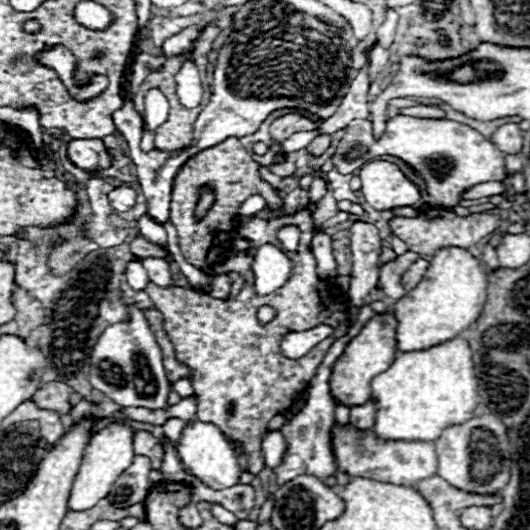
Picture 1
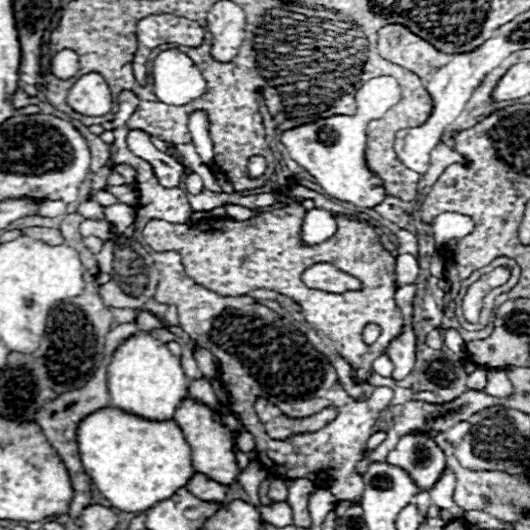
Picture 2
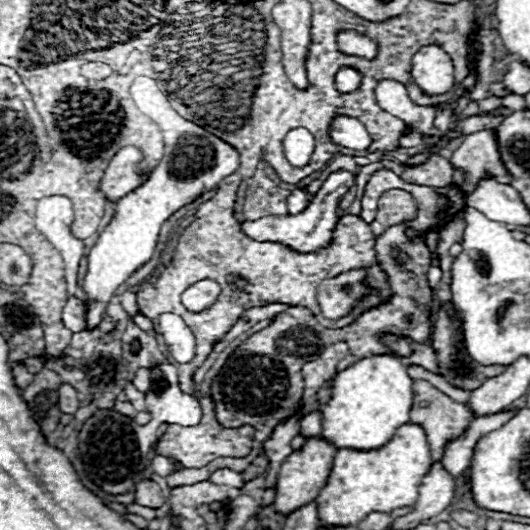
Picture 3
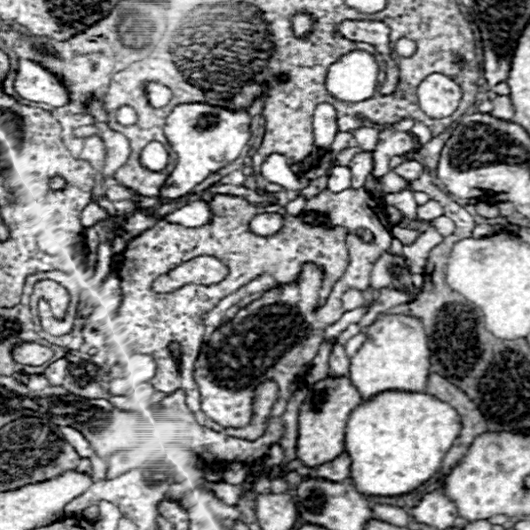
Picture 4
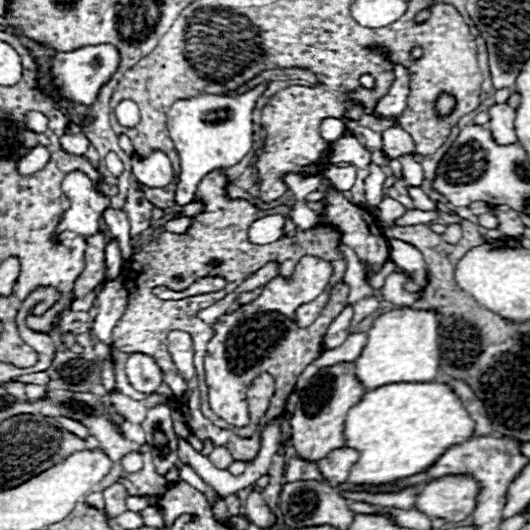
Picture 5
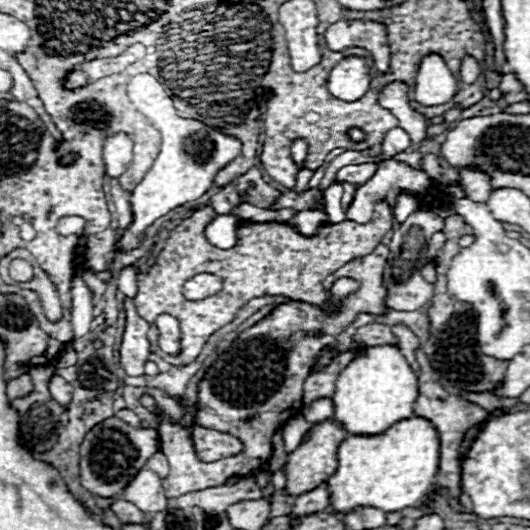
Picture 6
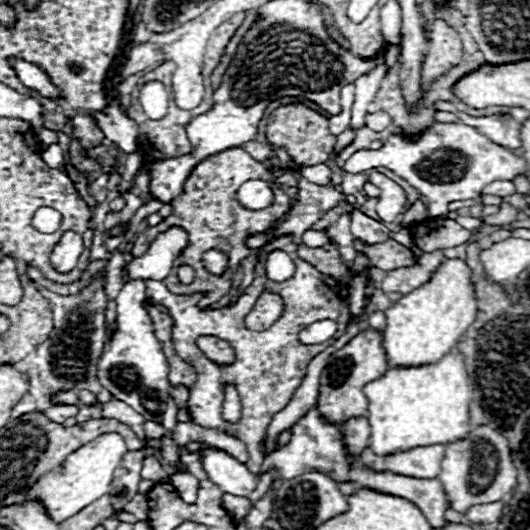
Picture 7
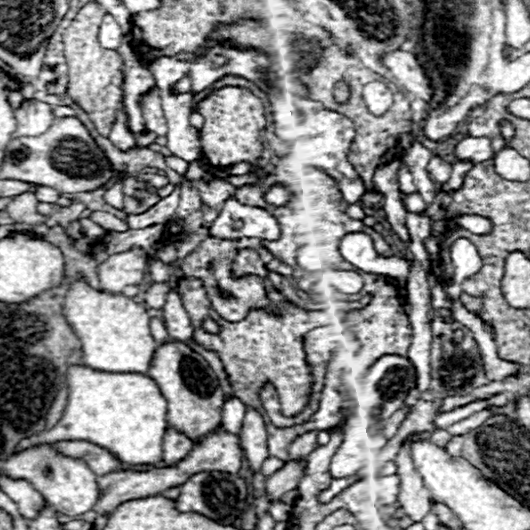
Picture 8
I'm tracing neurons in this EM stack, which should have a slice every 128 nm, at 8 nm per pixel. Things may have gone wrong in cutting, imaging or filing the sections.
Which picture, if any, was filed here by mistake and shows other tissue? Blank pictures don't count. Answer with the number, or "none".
none

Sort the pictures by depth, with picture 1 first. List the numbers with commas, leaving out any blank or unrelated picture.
1, 7, 8, 5, 4, 2, 6, 3

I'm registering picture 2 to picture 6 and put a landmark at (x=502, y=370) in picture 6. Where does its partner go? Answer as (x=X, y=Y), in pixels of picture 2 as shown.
(x=27, y=370)

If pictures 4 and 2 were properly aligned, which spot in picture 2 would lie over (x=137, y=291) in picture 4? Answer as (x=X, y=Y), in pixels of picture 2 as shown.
(x=390, y=295)

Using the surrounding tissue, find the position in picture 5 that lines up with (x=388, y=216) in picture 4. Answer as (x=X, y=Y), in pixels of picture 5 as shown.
(x=391, y=219)

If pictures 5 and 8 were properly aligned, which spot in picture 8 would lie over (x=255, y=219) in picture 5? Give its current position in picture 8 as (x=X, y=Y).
(x=274, y=211)

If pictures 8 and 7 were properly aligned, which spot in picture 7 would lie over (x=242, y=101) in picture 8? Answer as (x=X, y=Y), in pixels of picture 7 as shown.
(x=286, y=106)

